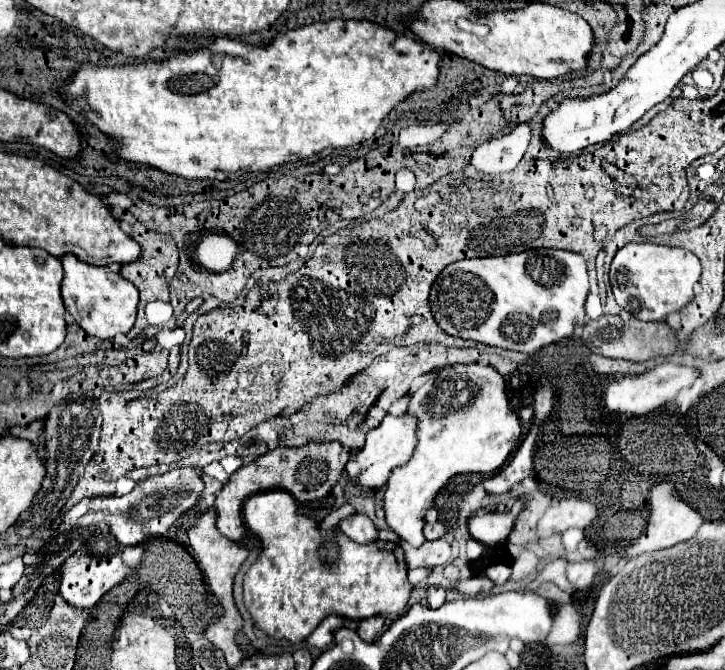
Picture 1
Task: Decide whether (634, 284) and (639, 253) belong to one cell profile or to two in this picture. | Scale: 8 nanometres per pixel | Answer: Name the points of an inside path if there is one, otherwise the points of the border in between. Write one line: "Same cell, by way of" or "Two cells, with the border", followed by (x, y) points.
Same cell, by way of (644, 271)

